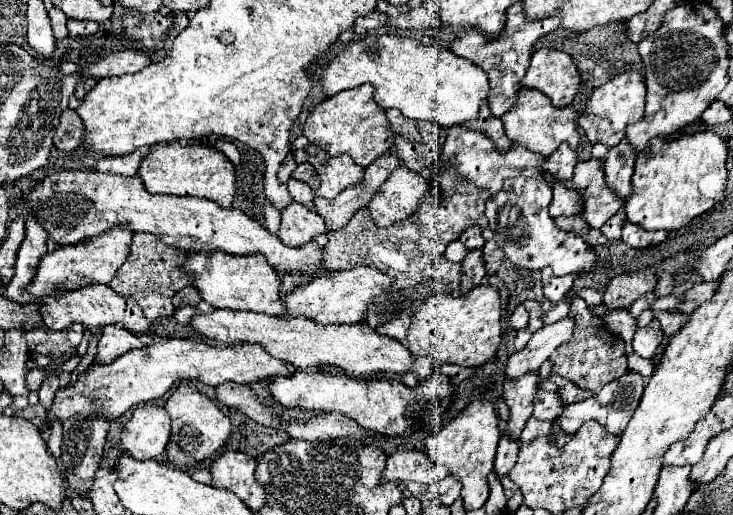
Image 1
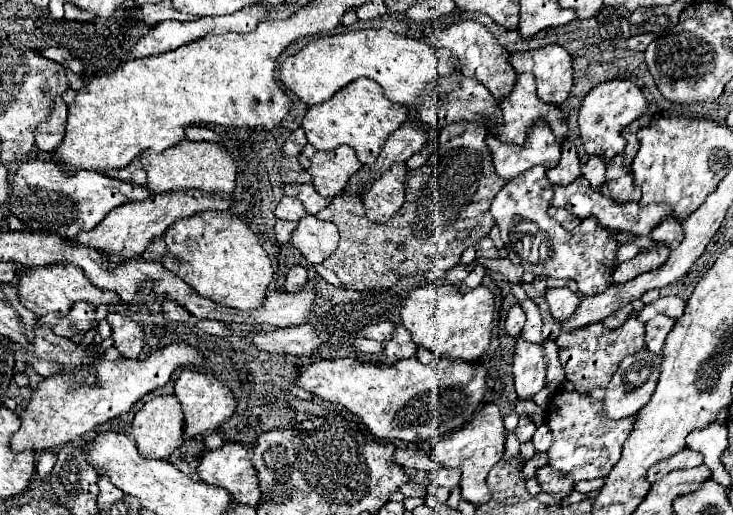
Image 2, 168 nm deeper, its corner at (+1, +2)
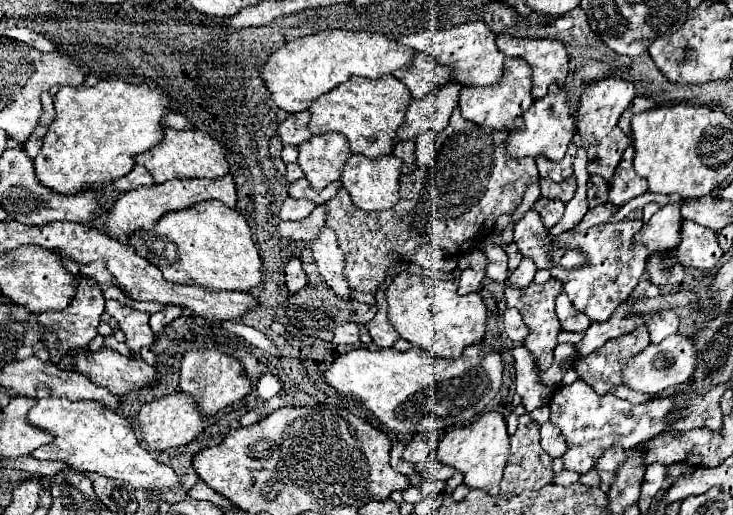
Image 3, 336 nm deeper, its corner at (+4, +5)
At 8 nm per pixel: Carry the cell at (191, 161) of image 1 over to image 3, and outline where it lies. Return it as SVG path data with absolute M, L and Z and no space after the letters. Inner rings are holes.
M164 128L164 138L150 150L136 154L134 160L136 164L144 166L156 184L174 180L174 178L222 178L228 174L228 162L224 158L224 148L208 134L202 130L174 130L174 128Z

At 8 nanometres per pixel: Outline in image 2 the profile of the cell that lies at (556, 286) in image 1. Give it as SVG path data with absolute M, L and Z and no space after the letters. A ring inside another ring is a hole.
M547 287L545 299L549 303L549 309L551 309L551 315L555 321L567 319L581 301L579 295L571 293L567 287Z

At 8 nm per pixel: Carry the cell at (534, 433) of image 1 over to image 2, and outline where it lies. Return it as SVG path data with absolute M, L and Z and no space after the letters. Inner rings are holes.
M547 425L537 427L537 431L535 431L533 437L531 437L531 443L533 443L533 447L537 449L537 453L543 453L543 451L549 447L551 441L553 441L553 439L551 439L551 431L549 431Z

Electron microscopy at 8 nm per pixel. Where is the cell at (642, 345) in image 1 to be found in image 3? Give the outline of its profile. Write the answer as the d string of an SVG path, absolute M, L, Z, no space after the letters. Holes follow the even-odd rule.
M666 310L666 312L660 312L656 314L646 326L648 326L648 332L650 332L650 340L652 344L658 344L662 342L664 338L668 338L670 334L676 334L678 332L678 314L676 310Z

